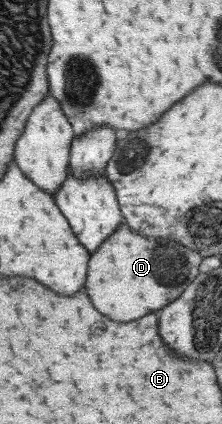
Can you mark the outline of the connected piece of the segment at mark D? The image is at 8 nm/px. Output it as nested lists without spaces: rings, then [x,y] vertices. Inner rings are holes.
[[[122,222],[115,231],[112,231],[112,236],[108,236],[89,255],[84,290],[88,292],[92,306],[96,306],[100,314],[104,314],[114,322],[128,322],[144,316],[146,312],[160,310],[165,304],[171,303],[199,273],[200,261],[201,256],[195,250],[184,247],[182,243],[144,238]]]

